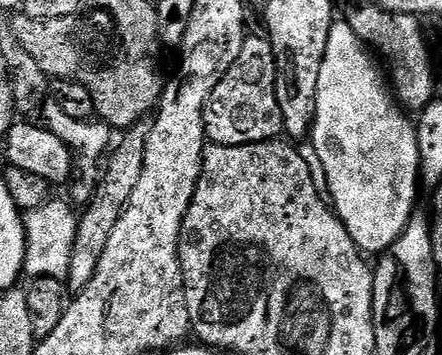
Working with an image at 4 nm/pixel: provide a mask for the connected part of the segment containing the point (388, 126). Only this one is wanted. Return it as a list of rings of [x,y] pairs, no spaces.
[[[332,23],[317,81],[315,125],[309,136],[310,143],[316,147],[317,156],[321,159],[322,178],[327,181],[325,191],[333,204],[333,210],[364,253],[382,253],[390,247],[391,242],[412,222],[411,210],[415,207],[415,194],[421,191],[415,123],[406,119],[408,116],[404,108],[399,106],[388,80],[379,72],[374,58],[376,56],[361,41],[361,37],[353,33],[348,23]]]

